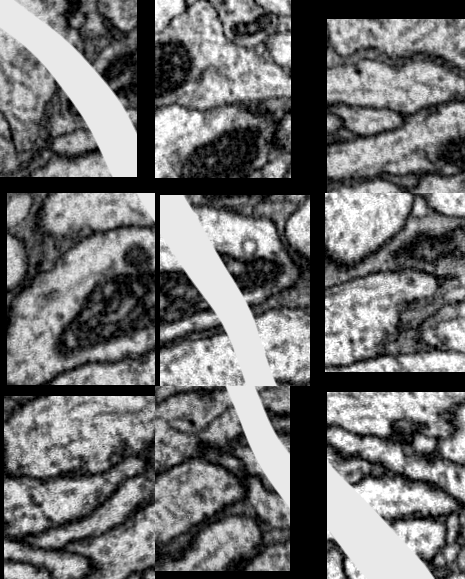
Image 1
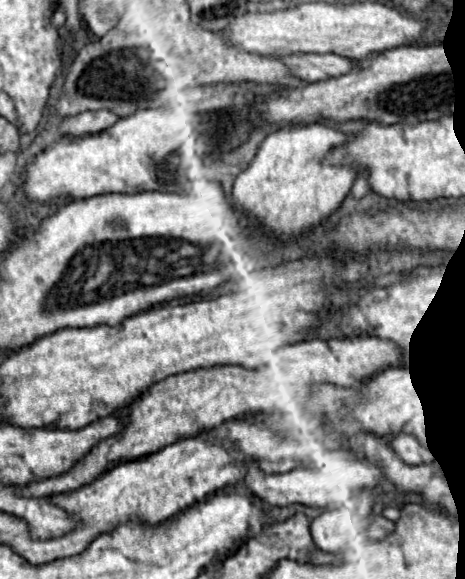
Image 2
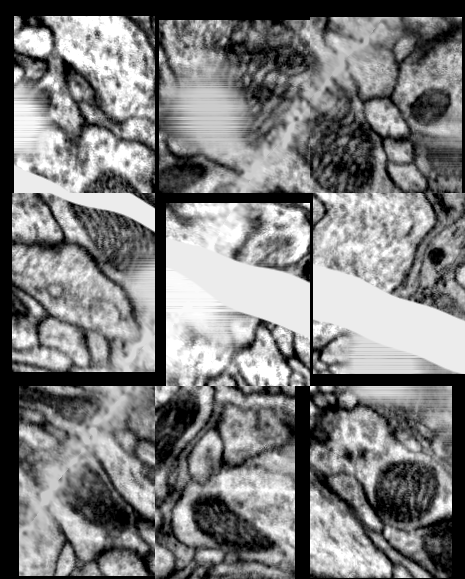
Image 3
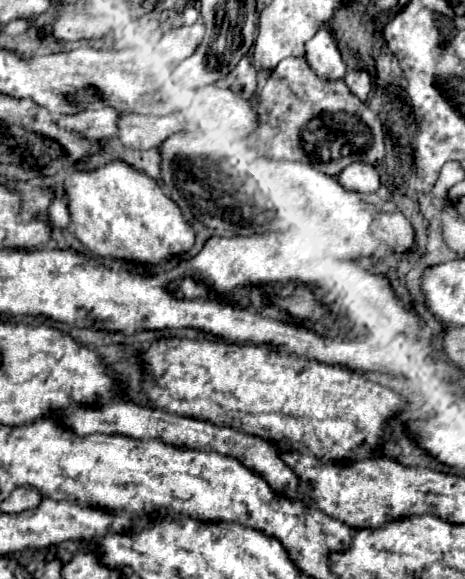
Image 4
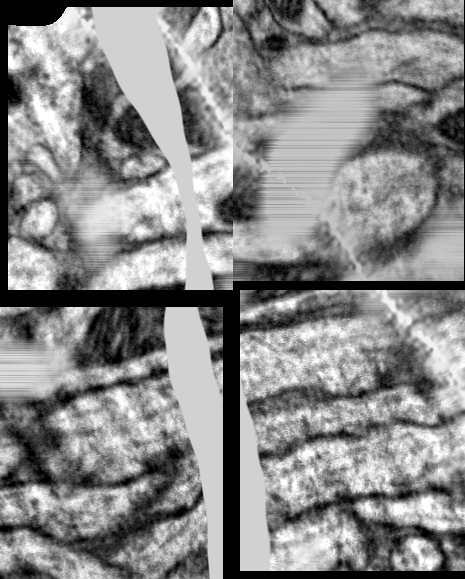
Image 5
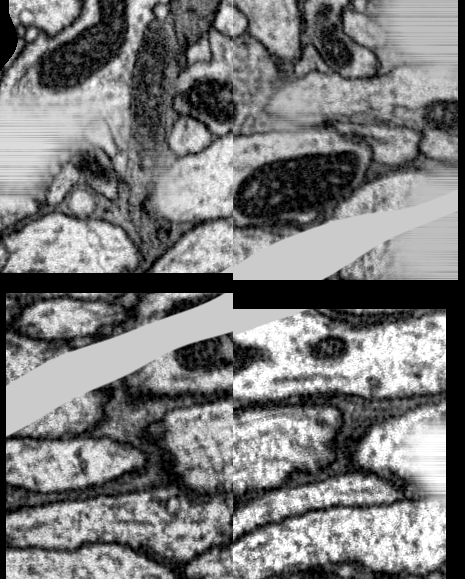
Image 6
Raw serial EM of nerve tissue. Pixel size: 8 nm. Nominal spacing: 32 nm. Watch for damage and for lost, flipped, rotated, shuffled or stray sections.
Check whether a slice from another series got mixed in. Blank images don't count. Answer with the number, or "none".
3

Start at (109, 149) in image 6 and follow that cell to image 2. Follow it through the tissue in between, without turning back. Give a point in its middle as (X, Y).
(3, 105)

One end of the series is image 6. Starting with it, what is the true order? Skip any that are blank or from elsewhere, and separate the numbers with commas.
6, 4, 5, 2, 1

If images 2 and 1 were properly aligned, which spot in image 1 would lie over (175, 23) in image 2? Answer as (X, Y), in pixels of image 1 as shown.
(211, 37)

